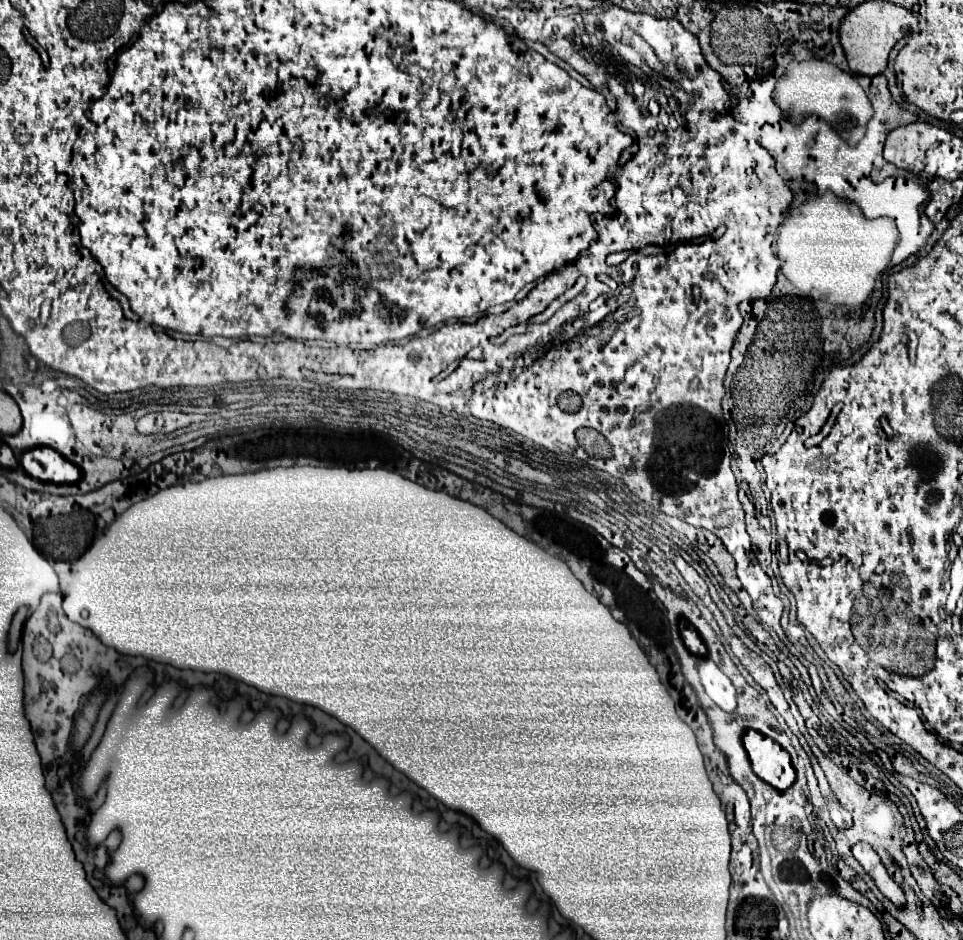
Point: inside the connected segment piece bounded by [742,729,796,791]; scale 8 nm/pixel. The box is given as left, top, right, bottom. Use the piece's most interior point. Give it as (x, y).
(769, 760)

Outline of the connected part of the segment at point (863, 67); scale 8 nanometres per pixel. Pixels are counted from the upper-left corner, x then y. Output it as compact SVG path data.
M866 1L862 3L862 7L852 9L840 25L840 41L846 51L850 71L866 77L880 75L888 65L888 55L892 47L917 27L918 19L915 14L888 1Z

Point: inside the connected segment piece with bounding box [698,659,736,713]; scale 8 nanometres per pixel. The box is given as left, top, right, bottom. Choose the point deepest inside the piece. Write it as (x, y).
(718, 686)

